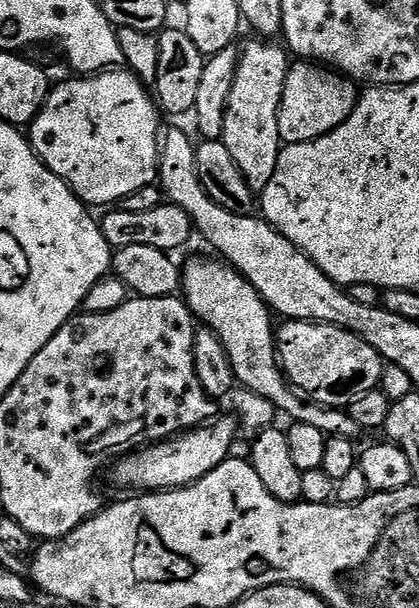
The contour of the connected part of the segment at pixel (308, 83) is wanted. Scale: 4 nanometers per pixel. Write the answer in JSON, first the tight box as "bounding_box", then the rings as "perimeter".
{"bounding_box":[279,61,359,144],"perimeter":[[[297,61],[290,66],[279,108],[279,133],[282,144],[309,143],[331,133],[355,109],[359,87],[354,80],[313,61]]]}

